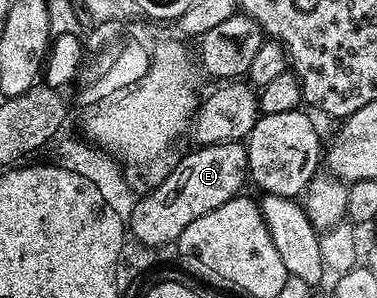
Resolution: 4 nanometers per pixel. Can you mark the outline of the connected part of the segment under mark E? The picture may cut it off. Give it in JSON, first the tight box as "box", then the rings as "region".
{"box":[130,141,249,250],"region":[[[241,141],[201,144],[193,149],[165,174],[157,188],[137,199],[130,221],[133,241],[155,250],[163,244],[175,245],[194,218],[202,218],[202,214],[210,214],[210,210],[218,210],[218,206],[241,195],[240,187],[249,179],[248,150]]]}

